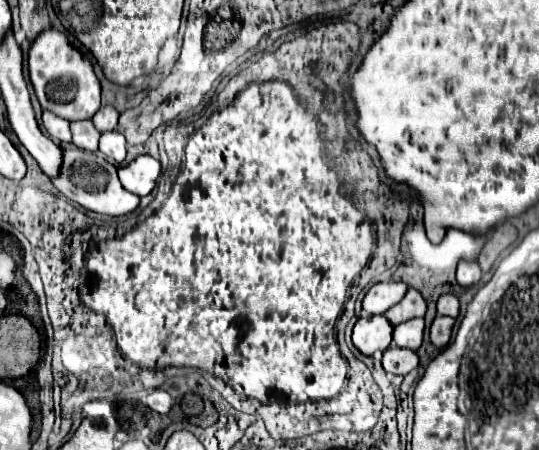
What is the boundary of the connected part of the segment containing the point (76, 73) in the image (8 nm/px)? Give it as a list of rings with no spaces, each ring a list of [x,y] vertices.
[[[44,30],[30,46],[28,58],[30,82],[44,110],[60,114],[66,120],[88,120],[100,108],[100,82],[94,74],[92,62],[82,56],[68,38],[58,30]]]

